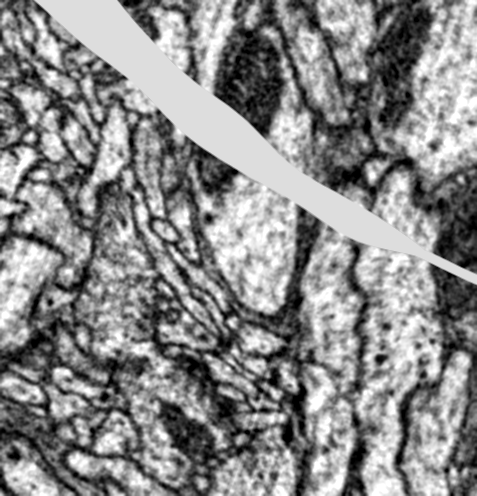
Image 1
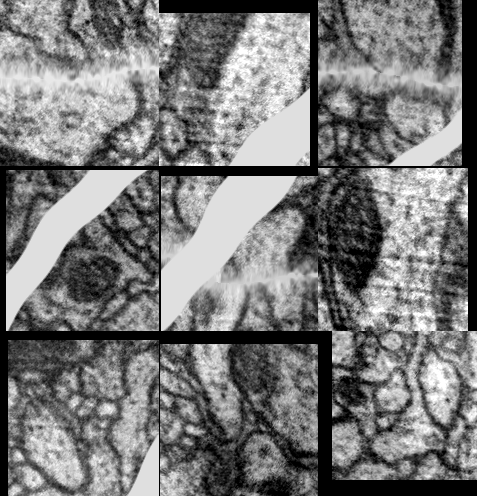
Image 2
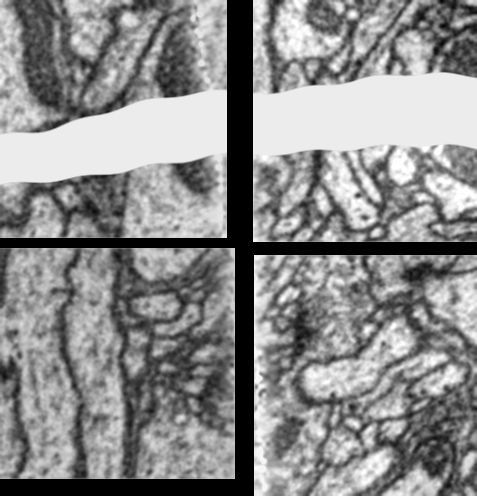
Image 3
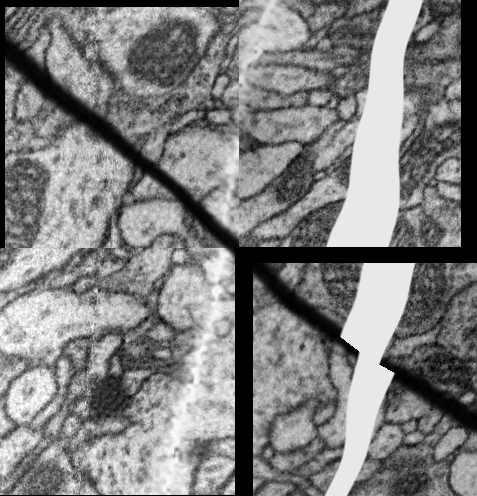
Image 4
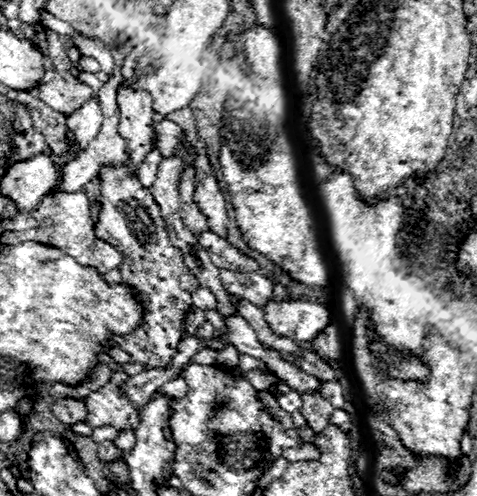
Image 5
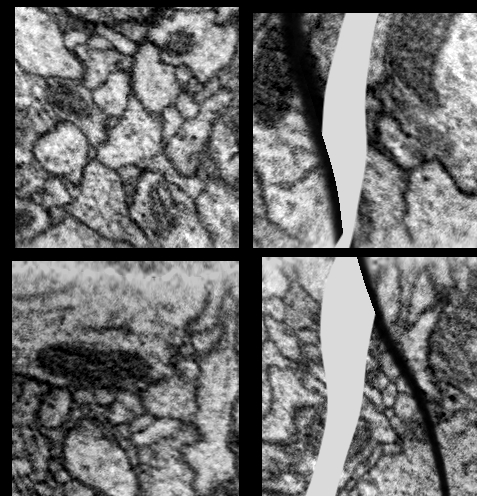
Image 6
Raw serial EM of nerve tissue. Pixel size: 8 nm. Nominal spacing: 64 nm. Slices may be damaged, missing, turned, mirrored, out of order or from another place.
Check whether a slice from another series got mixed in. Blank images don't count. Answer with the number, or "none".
4

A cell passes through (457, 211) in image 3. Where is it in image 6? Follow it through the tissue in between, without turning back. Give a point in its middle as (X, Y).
(67, 153)

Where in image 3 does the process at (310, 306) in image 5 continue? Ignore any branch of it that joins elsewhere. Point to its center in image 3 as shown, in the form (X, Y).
(162, 307)

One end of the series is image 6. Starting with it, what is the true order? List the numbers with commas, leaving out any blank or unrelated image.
6, 2, 5, 1, 3

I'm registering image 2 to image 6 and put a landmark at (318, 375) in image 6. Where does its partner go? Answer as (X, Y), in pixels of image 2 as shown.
(109, 223)

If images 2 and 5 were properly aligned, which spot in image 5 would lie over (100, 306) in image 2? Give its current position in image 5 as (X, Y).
(261, 477)

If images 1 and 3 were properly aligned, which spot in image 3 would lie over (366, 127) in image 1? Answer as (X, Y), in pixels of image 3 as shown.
(68, 89)

